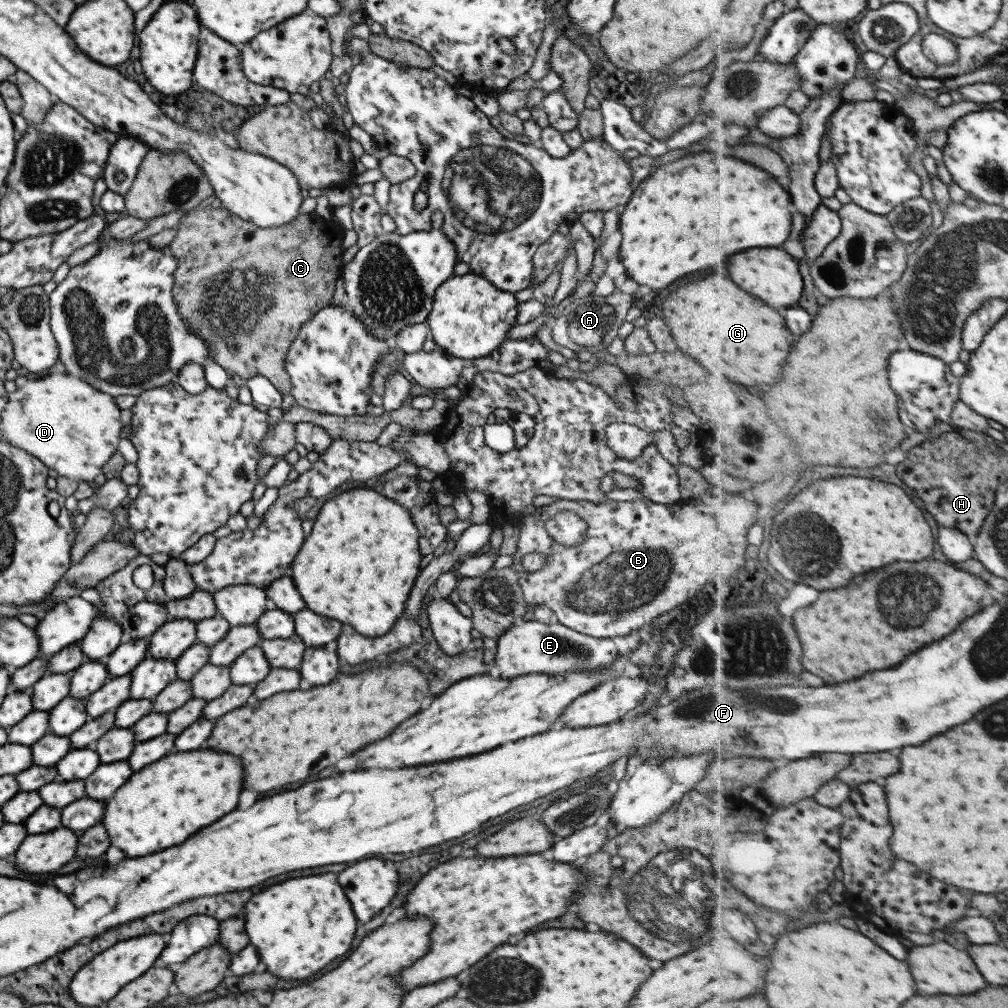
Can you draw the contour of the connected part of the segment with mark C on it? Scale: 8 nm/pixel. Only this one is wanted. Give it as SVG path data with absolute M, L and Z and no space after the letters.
M207 206L203 210L196 208L185 212L184 216L181 216L179 223L175 226L177 233L168 245L171 256L177 260L171 290L173 292L173 302L177 306L177 314L183 318L185 326L191 330L191 333L199 336L207 344L209 361L219 364L228 376L237 374L245 381L252 376L263 376L273 384L275 390L282 396L285 396L291 390L291 382L289 382L289 376L284 367L287 349L289 349L289 345L297 336L301 325L305 324L305 321L308 321L313 313L328 305L329 300L333 298L333 292L336 291L336 283L342 277L341 270L343 266L340 258L344 252L343 246L341 246L341 236L343 236L344 229L339 224L333 223L335 223L333 220L325 221L315 214L299 211L291 223L287 222L286 225L261 228L255 224L243 221L222 206L219 208Z

